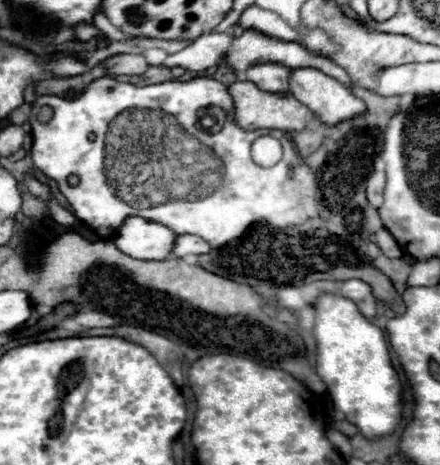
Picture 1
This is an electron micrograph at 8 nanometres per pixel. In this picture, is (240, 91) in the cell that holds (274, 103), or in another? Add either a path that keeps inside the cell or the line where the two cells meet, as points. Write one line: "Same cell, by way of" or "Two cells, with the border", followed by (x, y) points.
Same cell, by way of (252, 95)

